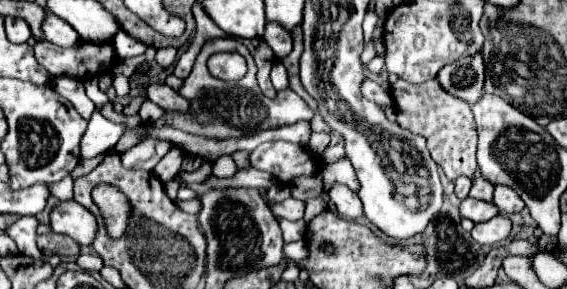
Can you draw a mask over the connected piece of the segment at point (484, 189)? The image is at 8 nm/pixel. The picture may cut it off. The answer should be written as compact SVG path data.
M476 176L474 178L474 184L472 184L472 190L470 190L470 196L476 198L476 200L492 202L492 190L494 190L492 184L488 184L482 176Z

